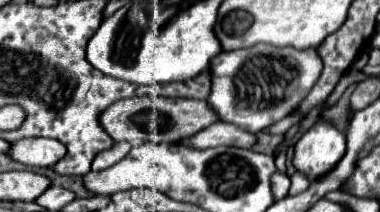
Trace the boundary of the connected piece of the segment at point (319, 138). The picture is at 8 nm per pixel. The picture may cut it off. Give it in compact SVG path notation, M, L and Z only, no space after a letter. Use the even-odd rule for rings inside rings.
M315 122L295 144L293 166L311 182L323 178L345 154L345 136L331 122Z

